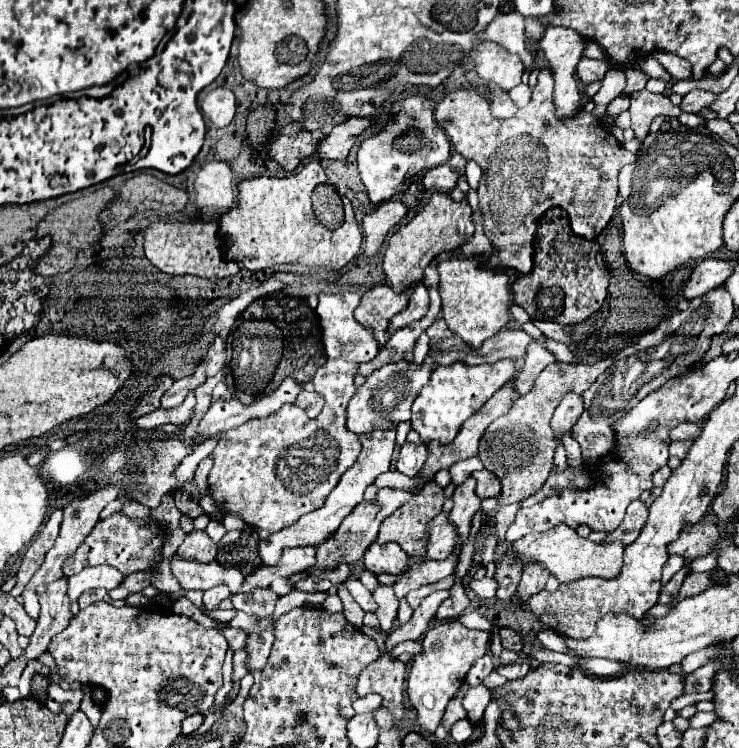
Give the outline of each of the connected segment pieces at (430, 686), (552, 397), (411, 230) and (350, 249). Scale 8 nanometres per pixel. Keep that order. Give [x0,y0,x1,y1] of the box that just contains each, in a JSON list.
[[408,620,490,732],[478,356,612,504],[382,192,474,292],[218,161,362,272]]

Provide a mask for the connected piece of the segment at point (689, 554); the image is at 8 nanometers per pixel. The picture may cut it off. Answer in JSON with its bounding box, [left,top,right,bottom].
[668,522,718,558]

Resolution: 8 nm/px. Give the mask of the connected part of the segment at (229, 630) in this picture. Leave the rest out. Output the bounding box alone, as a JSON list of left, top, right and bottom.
[218,626,246,652]

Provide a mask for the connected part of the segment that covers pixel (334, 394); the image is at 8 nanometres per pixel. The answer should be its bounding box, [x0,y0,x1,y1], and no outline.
[208,292,378,532]

